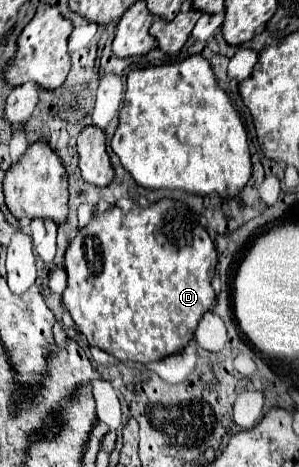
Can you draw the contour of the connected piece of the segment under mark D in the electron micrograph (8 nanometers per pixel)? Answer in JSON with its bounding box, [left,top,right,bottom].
[63,199,215,365]

